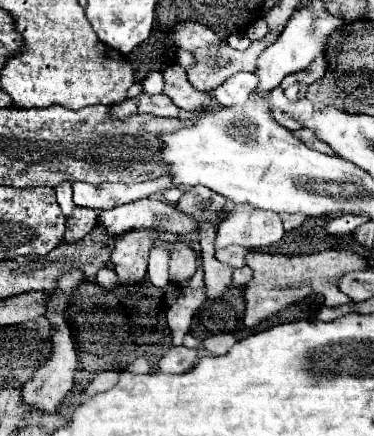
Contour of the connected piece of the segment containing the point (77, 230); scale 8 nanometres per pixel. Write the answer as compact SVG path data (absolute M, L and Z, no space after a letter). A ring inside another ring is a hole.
M74 208L72 216L66 220L64 240L66 240L68 244L80 242L84 236L88 236L88 234L92 232L92 228L96 226L96 218L98 218L98 212L96 212L96 210Z

